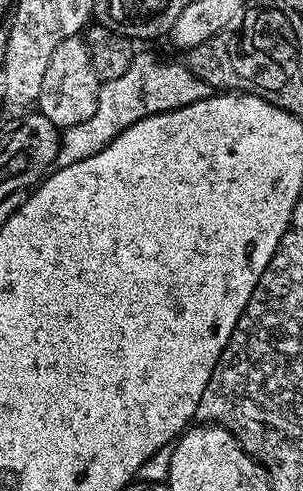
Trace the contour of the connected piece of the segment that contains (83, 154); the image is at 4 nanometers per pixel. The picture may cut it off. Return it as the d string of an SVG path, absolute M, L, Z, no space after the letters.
M135 60L124 76L105 83L99 89L96 112L75 126L65 127L61 131L58 144L59 167L76 164L96 152L100 152L115 136L123 134L128 127L144 120L150 114L172 112L188 104L196 104L210 97L211 86L200 76L196 76L181 61L178 62L141 62Z

